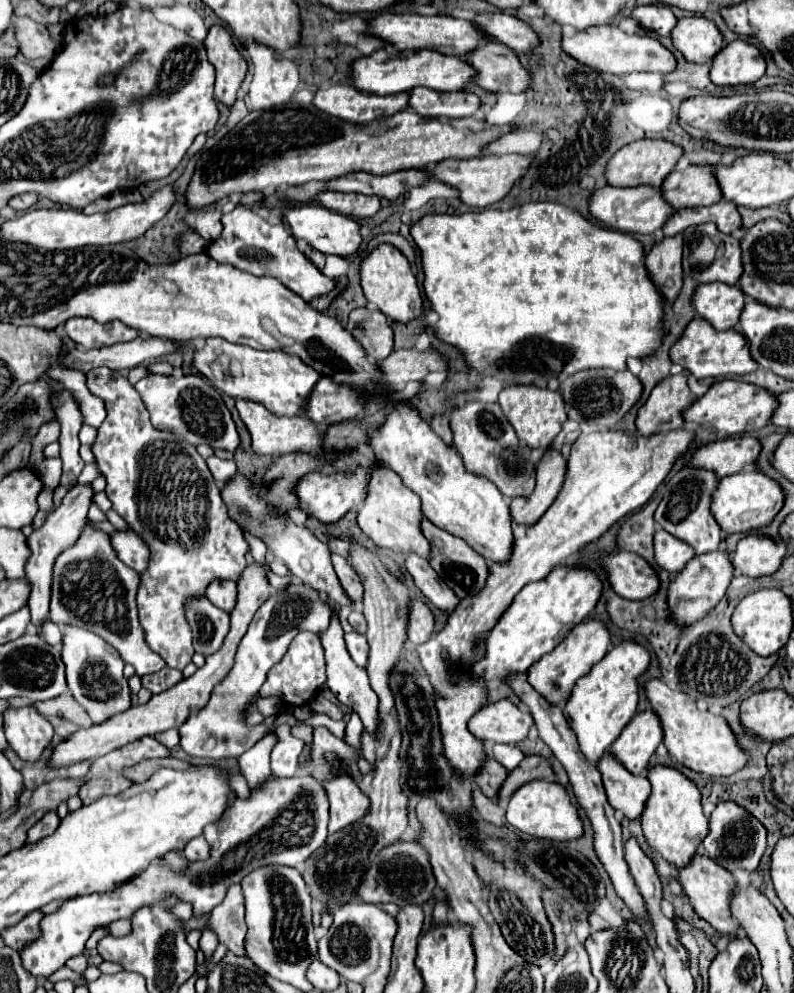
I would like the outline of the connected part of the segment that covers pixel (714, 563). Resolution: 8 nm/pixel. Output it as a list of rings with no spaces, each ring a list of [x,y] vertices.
[[[717,549],[707,555],[697,555],[693,557],[687,567],[673,579],[669,587],[669,607],[675,615],[675,619],[683,625],[689,625],[701,617],[705,617],[725,595],[731,579],[733,579],[735,567],[731,567],[729,551],[727,549]]]

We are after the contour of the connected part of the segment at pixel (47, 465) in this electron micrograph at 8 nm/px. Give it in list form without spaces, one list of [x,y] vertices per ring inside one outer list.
[[[44,458],[43,463],[37,467],[37,475],[45,483],[45,487],[55,489],[59,487],[62,476],[62,461],[58,458]]]

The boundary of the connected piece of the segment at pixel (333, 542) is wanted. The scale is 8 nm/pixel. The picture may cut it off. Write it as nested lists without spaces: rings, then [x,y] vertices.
[[[329,537],[329,551],[331,553],[337,553],[337,555],[341,555],[341,557],[347,557],[349,555],[349,543],[347,541],[343,541],[343,539],[339,539],[339,537]]]

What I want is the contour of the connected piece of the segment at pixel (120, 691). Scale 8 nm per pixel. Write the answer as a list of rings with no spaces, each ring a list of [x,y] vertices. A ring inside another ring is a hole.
[[[65,627],[61,655],[67,667],[67,685],[75,701],[85,707],[93,723],[103,723],[111,715],[117,715],[119,711],[127,711],[127,707],[131,707],[131,691],[123,675],[123,659],[119,659],[117,651],[99,635],[79,627]]]

